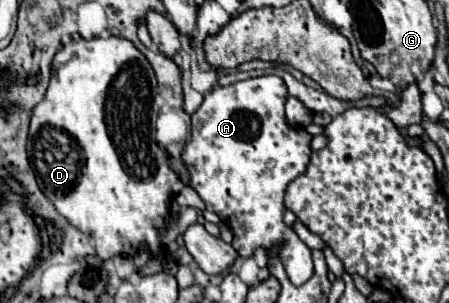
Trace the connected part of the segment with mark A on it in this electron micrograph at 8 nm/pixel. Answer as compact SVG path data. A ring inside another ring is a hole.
M275 74L241 80L223 88L223 92L207 94L199 110L191 116L193 122L191 142L185 144L181 160L189 170L191 188L195 188L195 192L201 196L207 210L219 214L221 220L229 224L229 228L233 230L235 234L233 248L237 250L237 254L253 256L257 246L269 250L273 244L279 244L281 262L287 270L289 280L295 286L301 286L313 276L313 260L309 246L283 222L283 214L285 214L283 196L287 184L297 176L301 176L309 164L311 134L307 134L303 128L295 130L293 126L289 126L289 122L285 122L285 110L283 110L285 98L287 98L287 86Z

